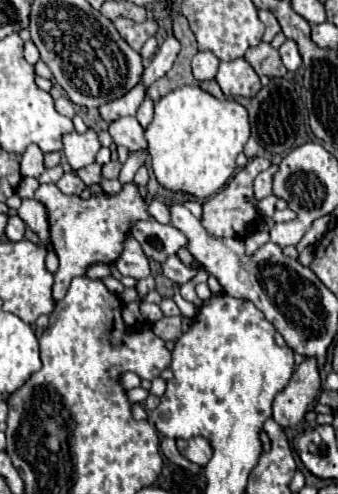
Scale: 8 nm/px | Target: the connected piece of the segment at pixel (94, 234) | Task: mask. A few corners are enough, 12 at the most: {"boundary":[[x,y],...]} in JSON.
{"boundary":[[134,182],[66,196],[40,184],[60,258],[54,300],[90,264],[114,264],[132,224],[152,218]]}

